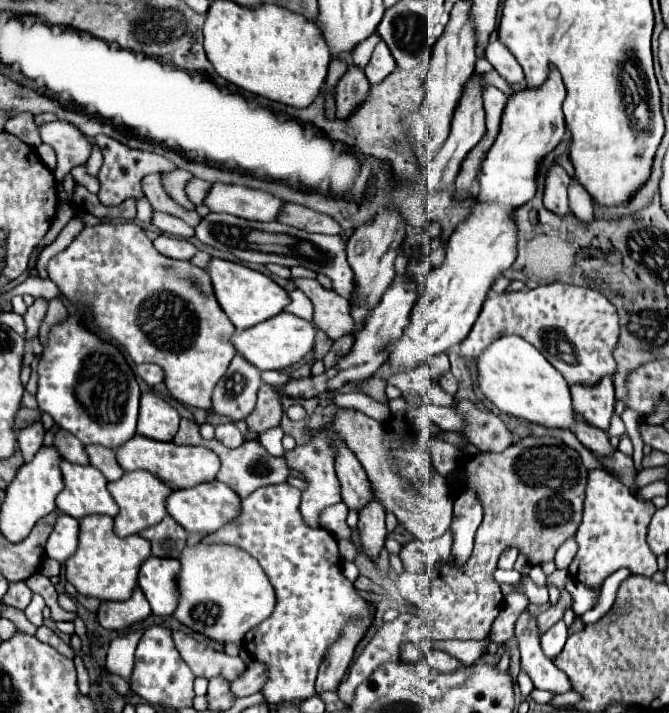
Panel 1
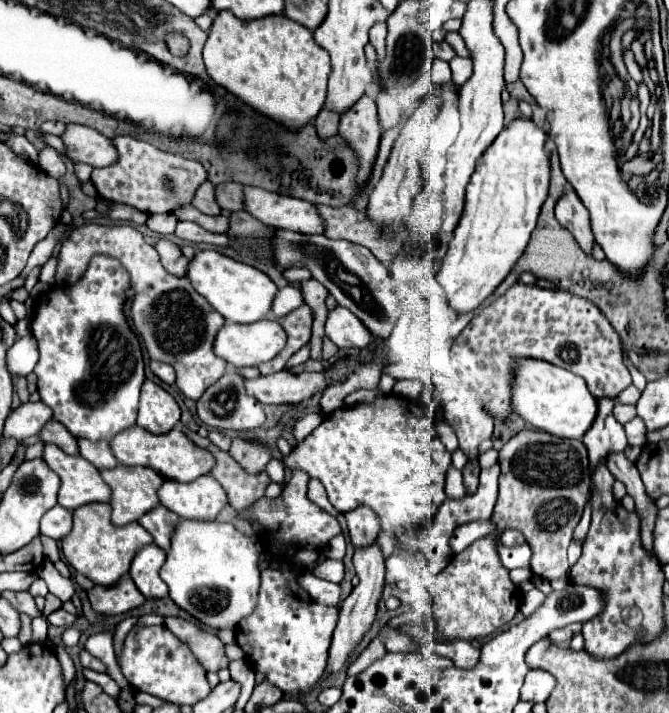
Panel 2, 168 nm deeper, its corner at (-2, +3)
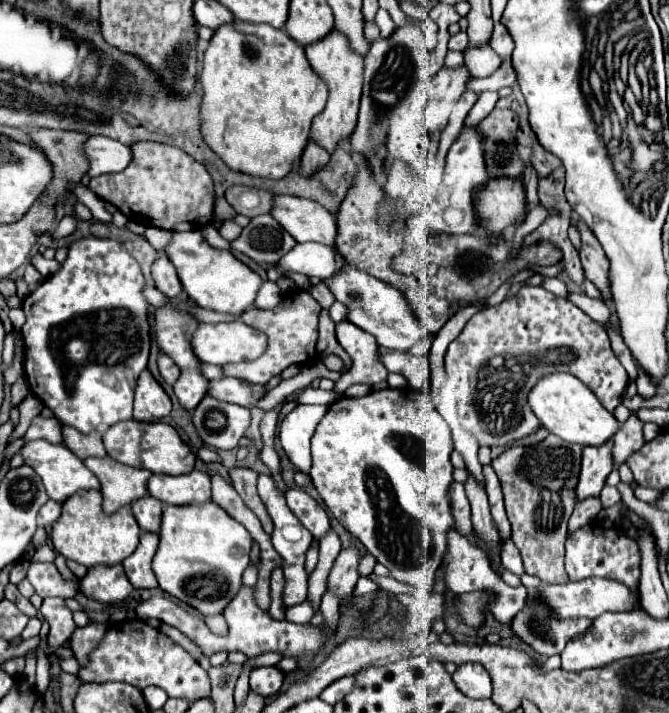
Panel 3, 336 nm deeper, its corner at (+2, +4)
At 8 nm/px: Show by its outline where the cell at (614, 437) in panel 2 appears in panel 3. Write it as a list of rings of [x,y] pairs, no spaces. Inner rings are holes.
[[[612,440],[606,446],[586,446],[582,454],[582,470],[576,486],[576,500],[586,500],[590,496],[600,496],[608,474],[612,472]]]

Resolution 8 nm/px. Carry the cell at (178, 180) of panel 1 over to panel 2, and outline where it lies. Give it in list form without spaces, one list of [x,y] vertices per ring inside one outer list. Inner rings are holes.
[[[204,181],[198,189],[196,189],[196,195],[192,199],[192,205],[206,213],[206,215],[218,215],[220,213],[220,207],[216,205],[214,201],[214,185],[210,185],[208,181]]]

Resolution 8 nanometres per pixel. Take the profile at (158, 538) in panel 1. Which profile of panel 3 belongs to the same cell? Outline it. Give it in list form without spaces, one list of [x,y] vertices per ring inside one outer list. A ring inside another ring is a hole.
[[[144,496],[144,498],[138,498],[132,502],[134,518],[140,524],[140,528],[146,532],[158,532],[160,530],[162,508],[164,508],[164,504],[152,496]]]

